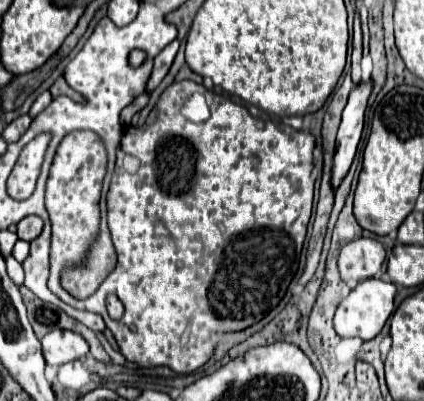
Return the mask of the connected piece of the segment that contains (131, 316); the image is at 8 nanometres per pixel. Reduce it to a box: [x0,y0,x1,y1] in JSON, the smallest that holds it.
[49,82,315,374]

